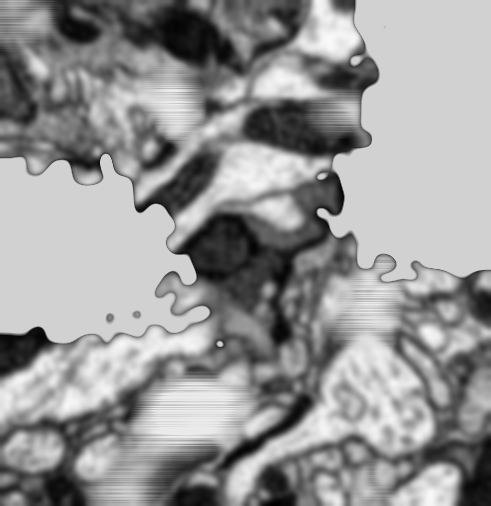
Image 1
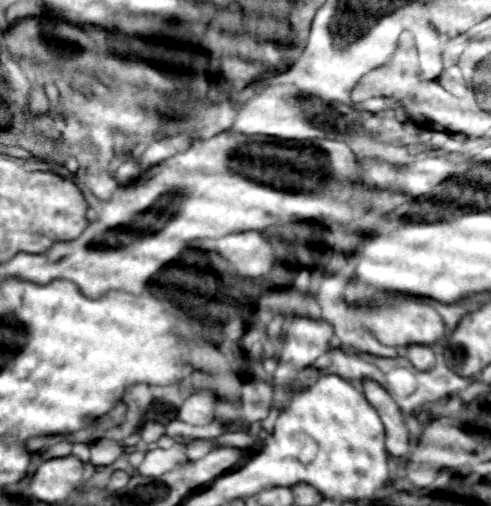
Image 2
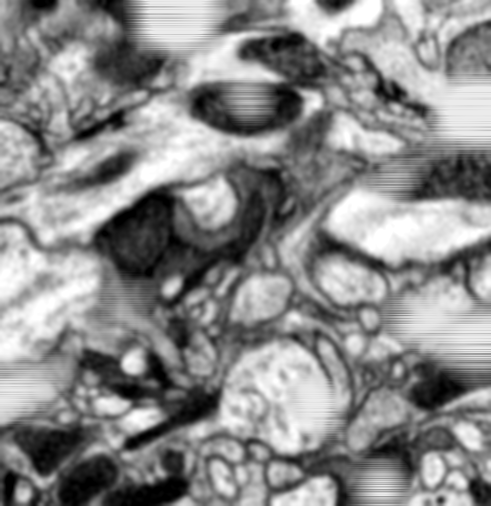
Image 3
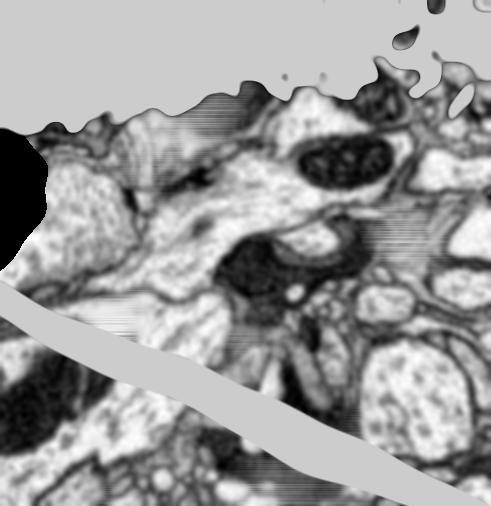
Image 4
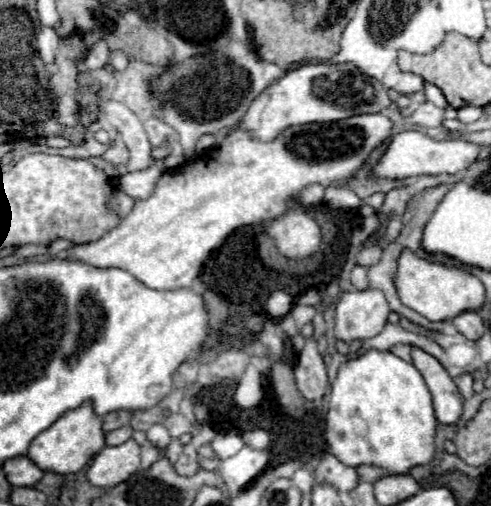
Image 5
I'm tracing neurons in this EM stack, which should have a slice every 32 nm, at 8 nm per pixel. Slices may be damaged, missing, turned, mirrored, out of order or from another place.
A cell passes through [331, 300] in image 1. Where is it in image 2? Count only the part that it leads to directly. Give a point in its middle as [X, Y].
[307, 339]

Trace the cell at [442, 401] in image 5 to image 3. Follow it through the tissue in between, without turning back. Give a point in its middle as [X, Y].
[342, 393]

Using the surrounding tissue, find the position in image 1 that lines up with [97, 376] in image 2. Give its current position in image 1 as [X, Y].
[131, 352]

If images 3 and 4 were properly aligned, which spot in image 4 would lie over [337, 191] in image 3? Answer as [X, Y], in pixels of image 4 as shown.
[450, 223]

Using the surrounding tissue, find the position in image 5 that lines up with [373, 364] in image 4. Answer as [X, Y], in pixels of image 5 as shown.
[346, 382]

